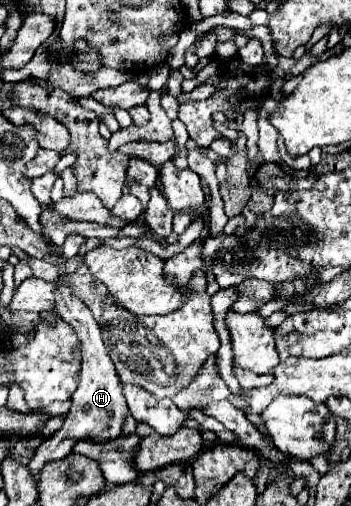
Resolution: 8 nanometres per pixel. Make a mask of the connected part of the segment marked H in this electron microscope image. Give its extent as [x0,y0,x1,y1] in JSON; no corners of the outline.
[28,275,130,479]

